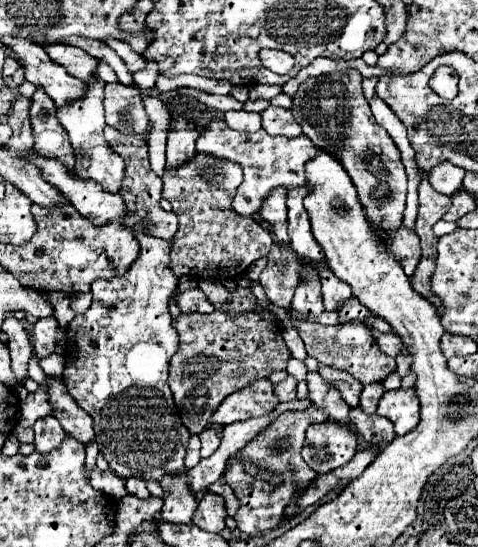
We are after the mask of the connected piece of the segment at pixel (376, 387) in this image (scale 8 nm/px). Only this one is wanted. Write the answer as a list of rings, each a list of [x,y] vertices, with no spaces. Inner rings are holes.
[[[379,382],[365,386],[363,392],[361,392],[359,408],[361,408],[365,414],[375,414],[377,402],[379,402],[379,398],[383,396],[383,392],[385,392],[385,388],[383,388],[383,384],[379,384]]]

